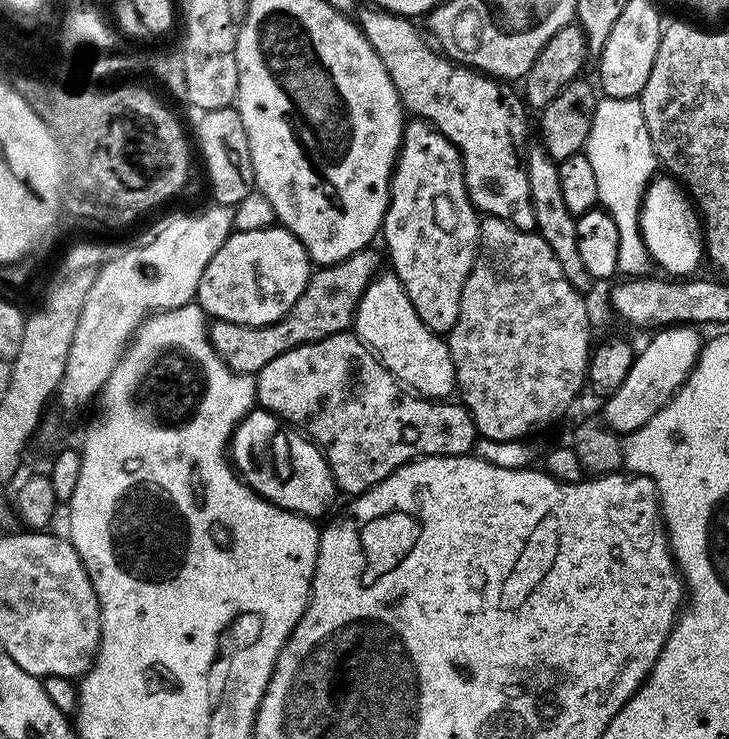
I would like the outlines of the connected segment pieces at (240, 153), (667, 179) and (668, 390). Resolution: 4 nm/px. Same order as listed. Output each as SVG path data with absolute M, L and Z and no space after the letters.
M229 106L226 108L219 108L218 110L210 110L209 112L200 112L198 118L200 121L196 124L196 140L194 136L194 144L200 147L200 156L204 159L204 172L208 175L208 184L212 187L212 196L217 205L220 206L235 206L238 202L242 202L242 198L246 198L246 194L250 194L254 191L254 185L256 179L254 178L254 166L252 165L252 159L250 158L250 142L246 138L246 126L242 126L242 118L236 113L235 107Z
M660 174L649 184L640 209L640 236L648 248L649 257L665 268L672 278L688 278L705 255L702 220L689 193L671 175Z
M665 326L655 333L656 337L644 349L641 347L637 351L634 366L630 366L630 374L626 374L626 382L603 401L603 419L607 427L621 434L633 432L667 406L700 357L702 339L696 332L699 331L692 326Z

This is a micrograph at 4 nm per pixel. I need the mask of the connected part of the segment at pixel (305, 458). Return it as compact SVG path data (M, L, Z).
M253 410L237 424L230 441L230 460L240 479L263 500L298 516L317 518L338 496L332 467L324 453L303 431L286 426L273 412Z

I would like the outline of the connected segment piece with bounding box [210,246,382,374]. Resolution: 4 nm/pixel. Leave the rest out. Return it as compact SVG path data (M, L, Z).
M369 246L361 252L355 252L349 260L317 267L312 275L308 277L308 285L306 290L302 290L298 302L294 302L294 306L290 306L290 310L278 322L266 326L246 326L245 324L235 324L225 320L215 321L210 328L214 350L224 359L225 365L232 372L255 374L262 370L262 366L266 366L266 362L274 362L274 358L278 358L278 354L286 354L303 344L313 344L339 332L349 331L356 319L358 302L364 296L365 290L372 285L372 281L376 279L382 268L380 256L374 249L375 247Z

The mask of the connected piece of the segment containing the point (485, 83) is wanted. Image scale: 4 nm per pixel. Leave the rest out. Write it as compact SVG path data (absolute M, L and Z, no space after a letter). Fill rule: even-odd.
M375 6L362 8L358 15L360 31L374 46L378 58L382 58L382 66L390 74L394 90L398 90L400 103L413 117L429 121L460 152L466 190L477 213L502 218L523 232L533 231L536 219L522 155L529 113L521 93L517 89L515 92L511 83L452 63L429 43L423 31L420 33L412 25L415 23L409 17L395 16Z

